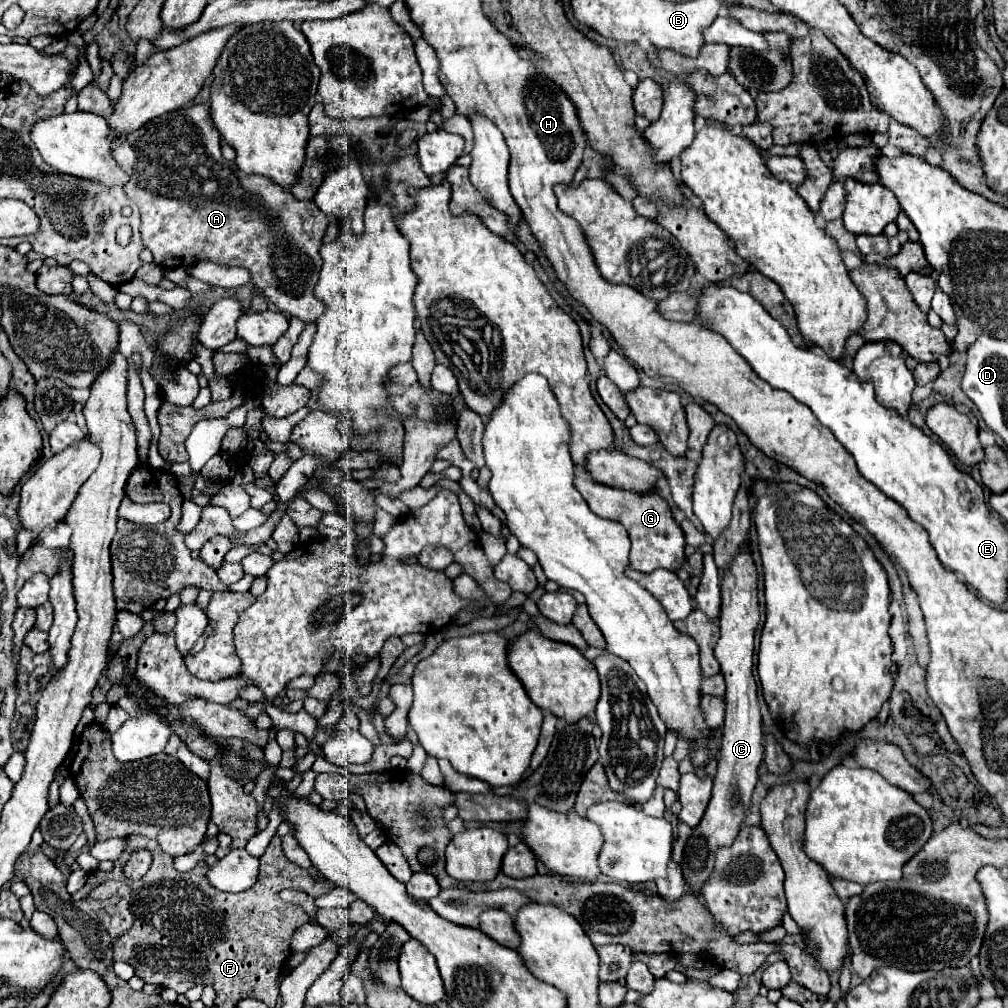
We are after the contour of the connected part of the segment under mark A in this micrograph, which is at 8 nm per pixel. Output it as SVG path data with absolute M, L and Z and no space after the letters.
M193 104L151 120L113 148L113 160L129 176L125 194L141 212L141 240L145 248L153 252L153 262L165 270L189 268L201 260L249 268L251 282L279 312L299 318L303 324L317 322L317 316L321 316L325 308L313 296L313 288L323 264L319 248L329 218L315 202L293 198L285 188L265 176L241 172L235 162L221 156L219 144L219 132L209 124L209 106Z

